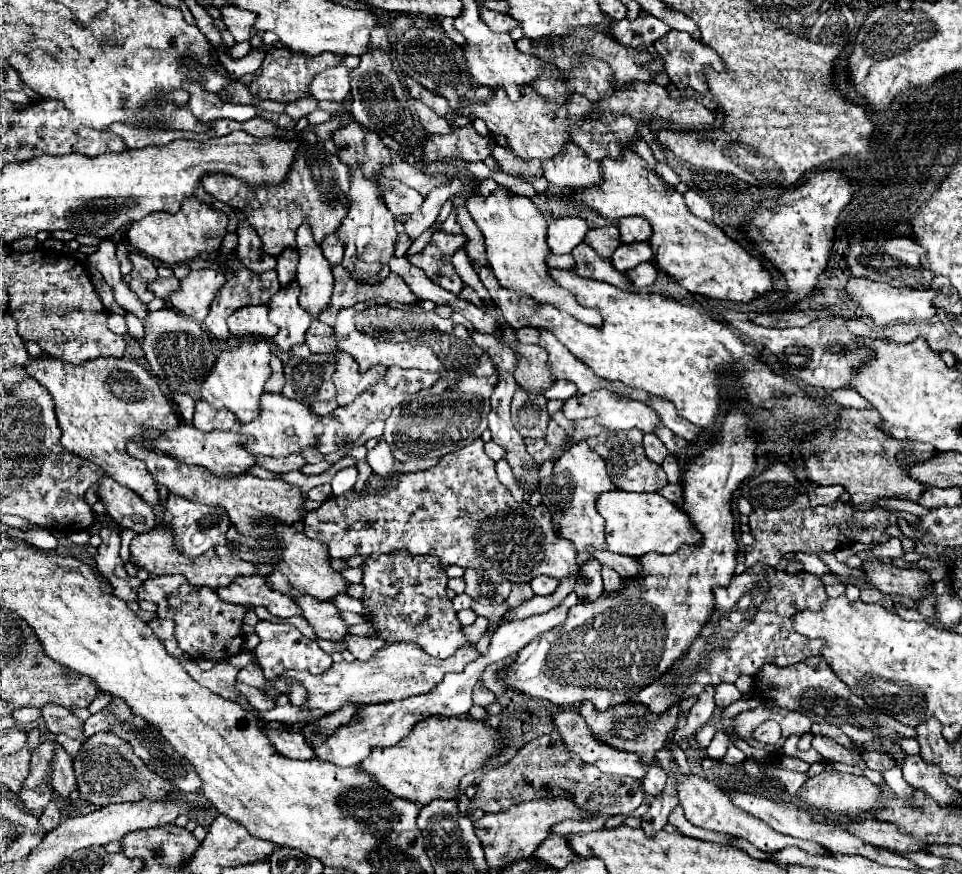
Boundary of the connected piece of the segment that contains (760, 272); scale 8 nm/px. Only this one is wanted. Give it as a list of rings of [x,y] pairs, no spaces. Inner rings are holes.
[[[627,148],[627,156],[623,156],[619,164],[615,164],[615,160],[603,160],[603,164],[603,184],[583,192],[577,190],[571,196],[571,202],[585,204],[613,221],[623,216],[647,218],[655,234],[651,236],[651,248],[657,266],[685,290],[715,300],[745,304],[773,290],[773,278],[763,268],[761,260],[751,256],[739,242],[729,238],[713,222],[693,216],[685,206],[683,194],[679,194],[673,186],[667,186],[665,180],[661,180],[639,154]]]

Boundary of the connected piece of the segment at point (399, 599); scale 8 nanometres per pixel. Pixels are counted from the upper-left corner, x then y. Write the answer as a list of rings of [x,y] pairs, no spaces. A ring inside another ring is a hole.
[[[405,552],[371,556],[363,564],[363,586],[365,586],[365,596],[361,600],[369,610],[367,620],[379,630],[379,638],[389,642],[403,642],[403,640],[415,642],[433,658],[453,656],[455,648],[461,648],[465,644],[461,622],[457,620],[457,612],[453,610],[451,600],[447,598],[447,574],[439,564],[439,560],[435,562],[429,562],[427,558],[413,560]]]

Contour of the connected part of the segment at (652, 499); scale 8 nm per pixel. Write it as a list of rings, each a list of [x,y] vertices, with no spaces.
[[[605,492],[597,500],[597,510],[605,518],[605,536],[609,550],[623,556],[639,558],[649,552],[673,554],[681,546],[699,546],[701,534],[695,530],[685,510],[663,498],[661,494],[639,494],[639,492]]]

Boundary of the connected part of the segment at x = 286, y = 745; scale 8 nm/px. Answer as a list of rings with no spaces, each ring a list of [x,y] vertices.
[[[265,730],[271,742],[275,744],[275,750],[281,752],[287,758],[295,760],[311,760],[315,758],[315,750],[307,744],[305,736],[301,732],[291,732],[291,730]]]

